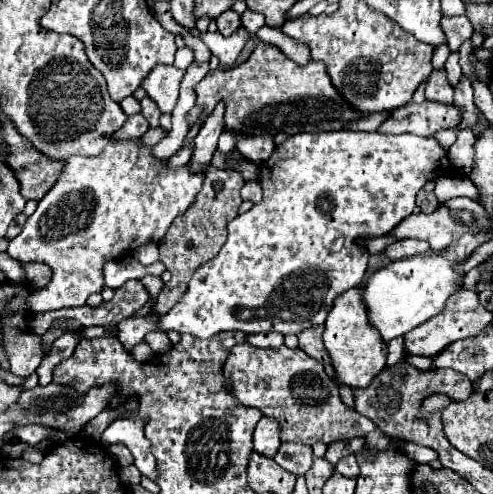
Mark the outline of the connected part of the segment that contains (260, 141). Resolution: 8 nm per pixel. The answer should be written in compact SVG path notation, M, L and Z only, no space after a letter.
M263 135L263 137L239 137L237 139L237 149L241 149L241 153L251 159L253 163L263 163L275 149L273 137Z

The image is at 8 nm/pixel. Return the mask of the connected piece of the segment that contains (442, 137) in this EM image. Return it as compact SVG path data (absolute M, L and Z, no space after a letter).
M443 129L443 131L437 131L433 137L441 143L443 149L449 149L457 139L457 131L455 129Z

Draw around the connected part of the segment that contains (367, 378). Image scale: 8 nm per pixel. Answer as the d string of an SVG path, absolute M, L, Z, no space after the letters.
M355 287L335 299L335 305L327 315L323 333L325 349L331 357L331 365L335 371L335 381L351 389L365 389L373 381L373 377L385 367L387 359L387 345L381 341L379 333L369 325L361 293L363 289Z

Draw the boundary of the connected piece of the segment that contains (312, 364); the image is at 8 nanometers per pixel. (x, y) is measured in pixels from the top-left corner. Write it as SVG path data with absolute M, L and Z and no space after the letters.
M249 343L235 345L225 363L225 379L233 397L245 405L259 409L265 417L273 417L281 425L283 443L305 443L315 445L323 441L325 445L333 441L349 441L355 437L365 439L367 449L385 451L393 441L373 425L367 417L349 409L341 397L335 381L325 373L323 365L303 353L301 349L259 349Z

